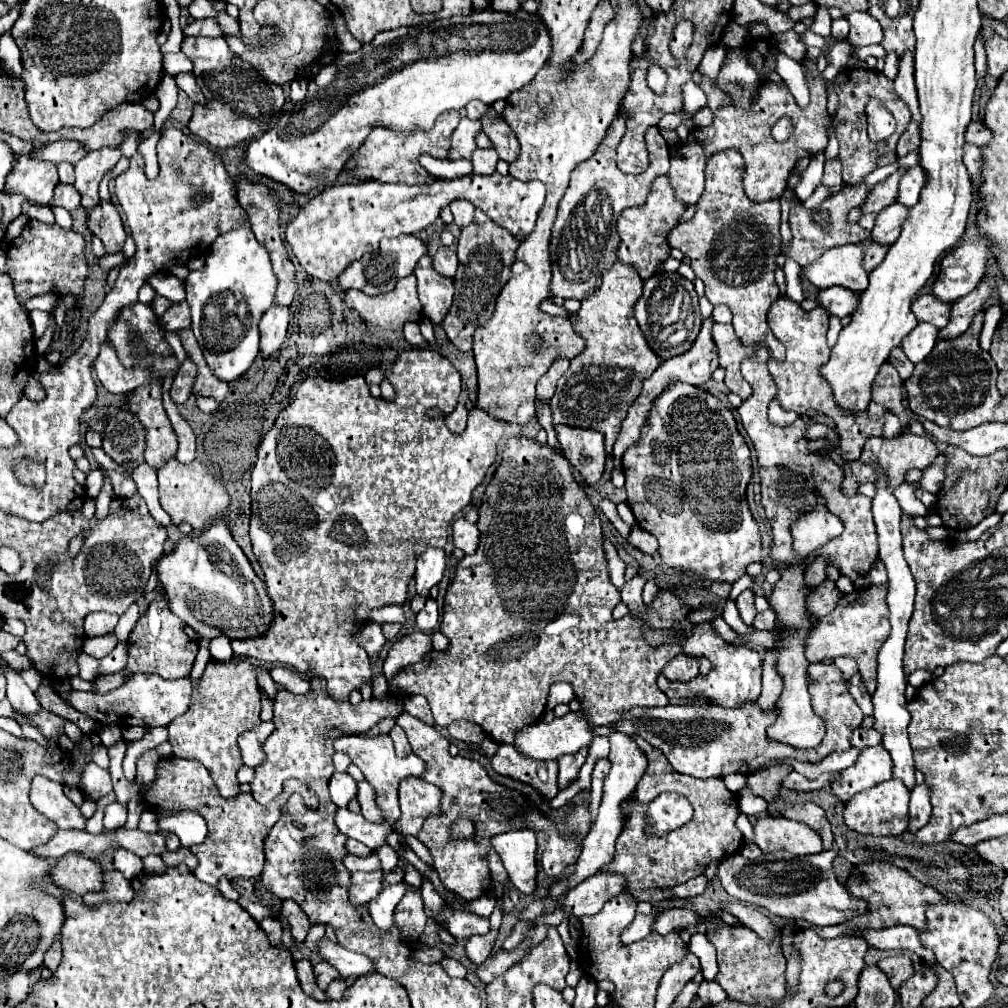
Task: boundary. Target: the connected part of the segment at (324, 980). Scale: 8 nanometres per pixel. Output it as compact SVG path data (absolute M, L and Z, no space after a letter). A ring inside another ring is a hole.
M322 962L314 966L314 974L316 974L316 982L320 990L326 990L332 980L340 978L340 974L334 968L330 968L330 964L322 964Z

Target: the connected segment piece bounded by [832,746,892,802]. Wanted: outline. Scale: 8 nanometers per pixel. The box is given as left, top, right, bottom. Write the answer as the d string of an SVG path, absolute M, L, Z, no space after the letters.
M866 748L858 754L858 760L836 774L832 780L832 792L838 800L848 802L856 792L886 782L892 778L892 760L886 748Z

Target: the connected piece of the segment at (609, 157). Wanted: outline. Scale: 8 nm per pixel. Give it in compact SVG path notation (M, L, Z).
M650 128L650 132L646 134L646 144L648 144L648 154L650 154L650 168L648 174L640 174L640 176L628 176L620 170L614 170L614 160L616 154L600 154L600 146L598 150L592 154L592 158L588 158L586 162L578 164L578 168L572 170L572 178L570 178L570 186L558 206L558 218L552 226L552 238L550 238L550 262L552 262L552 280L550 280L550 296L560 296L560 298L576 298L576 300L584 300L586 296L594 294L602 280L600 274L606 266L612 266L616 262L616 250L620 244L620 236L616 232L616 220L620 216L620 212L624 208L630 206L642 206L648 198L652 180L666 174L670 168L670 150L666 140L660 136L658 128Z

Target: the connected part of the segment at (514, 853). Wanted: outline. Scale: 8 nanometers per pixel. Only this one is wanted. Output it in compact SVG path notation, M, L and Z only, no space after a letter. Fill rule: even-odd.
M516 830L492 838L492 848L500 854L510 882L522 892L532 894L536 888L536 834Z

